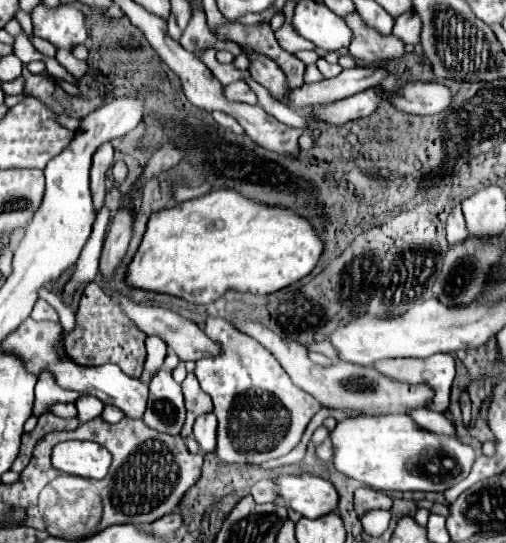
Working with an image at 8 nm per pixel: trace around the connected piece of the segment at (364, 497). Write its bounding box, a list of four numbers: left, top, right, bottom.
[355,488,393,516]

